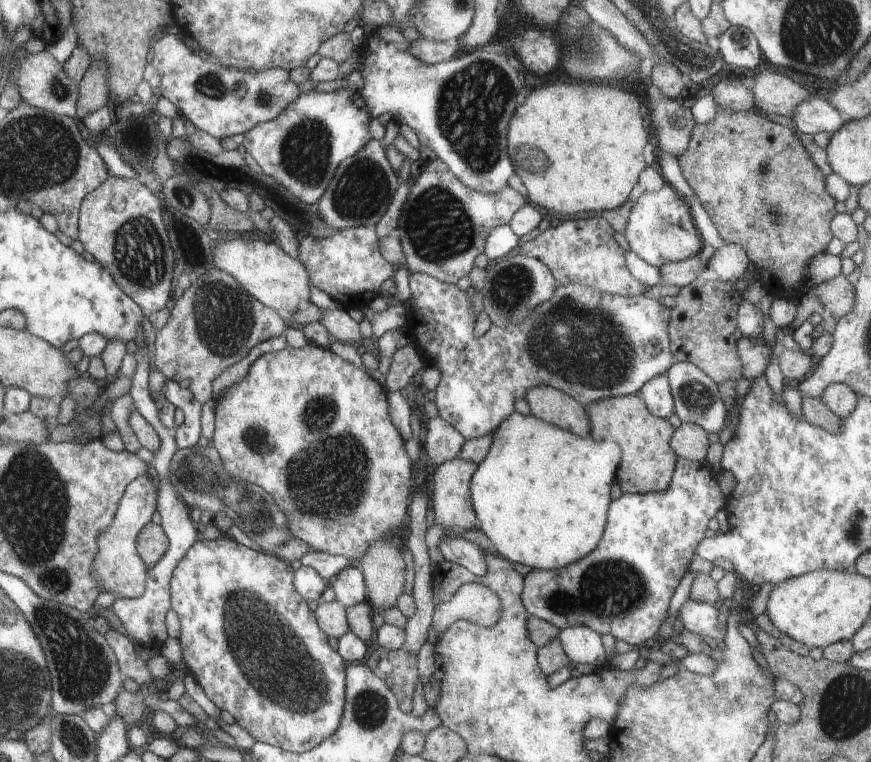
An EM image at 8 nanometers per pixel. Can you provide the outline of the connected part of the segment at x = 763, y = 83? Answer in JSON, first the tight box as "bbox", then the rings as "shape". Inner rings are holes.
{"bbox":[754,69,810,116],"shape":[[[766,69],[754,77],[755,110],[765,115],[776,114],[789,116],[796,114],[800,104],[807,103],[810,98],[808,90],[796,84],[794,80],[780,74],[780,70]]]}

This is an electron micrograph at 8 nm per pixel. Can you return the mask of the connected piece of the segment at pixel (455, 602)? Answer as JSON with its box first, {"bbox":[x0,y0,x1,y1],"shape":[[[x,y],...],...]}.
{"bbox":[434,584,500,636],"shape":[[[464,584],[448,602],[435,606],[434,630],[441,636],[456,622],[463,619],[482,627],[492,627],[500,620],[500,598],[486,586]]]}

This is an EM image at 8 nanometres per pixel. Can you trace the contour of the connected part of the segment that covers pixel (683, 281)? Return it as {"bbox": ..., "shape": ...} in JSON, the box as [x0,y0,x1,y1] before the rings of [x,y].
{"bbox":[660,256,708,288],"shape":[[[692,256],[688,260],[666,263],[660,267],[660,284],[672,284],[682,288],[699,275],[708,275],[706,262],[700,256]]]}

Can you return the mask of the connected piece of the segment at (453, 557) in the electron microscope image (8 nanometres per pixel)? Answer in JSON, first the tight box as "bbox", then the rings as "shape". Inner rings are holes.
{"bbox":[437,536,488,576],"shape":[[[445,536],[440,540],[437,551],[449,564],[459,565],[474,576],[486,575],[488,569],[486,558],[482,554],[482,549],[475,543],[465,541],[462,538]]]}

